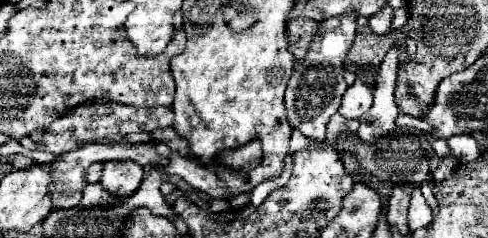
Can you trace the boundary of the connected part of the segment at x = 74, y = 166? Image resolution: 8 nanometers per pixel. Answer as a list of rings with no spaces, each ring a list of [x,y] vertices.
[[[88,143],[88,145],[82,145],[82,147],[78,147],[78,149],[74,149],[74,151],[68,151],[68,153],[64,153],[60,159],[56,159],[56,161],[50,161],[48,165],[52,167],[52,183],[56,185],[56,195],[58,195],[58,199],[62,199],[62,203],[66,201],[66,205],[58,205],[56,203],[56,211],[58,209],[72,209],[72,207],[76,207],[78,203],[80,203],[80,199],[82,199],[82,193],[84,193],[84,187],[86,187],[86,177],[84,177],[84,173],[86,173],[86,169],[88,169],[88,165],[92,165],[94,161],[108,161],[108,159],[132,159],[132,161],[136,161],[136,163],[140,163],[140,165],[148,165],[148,163],[156,163],[160,157],[156,155],[156,147],[154,147],[154,143],[150,143],[150,145],[126,145],[126,143],[116,143],[116,145],[100,145],[100,143]]]

